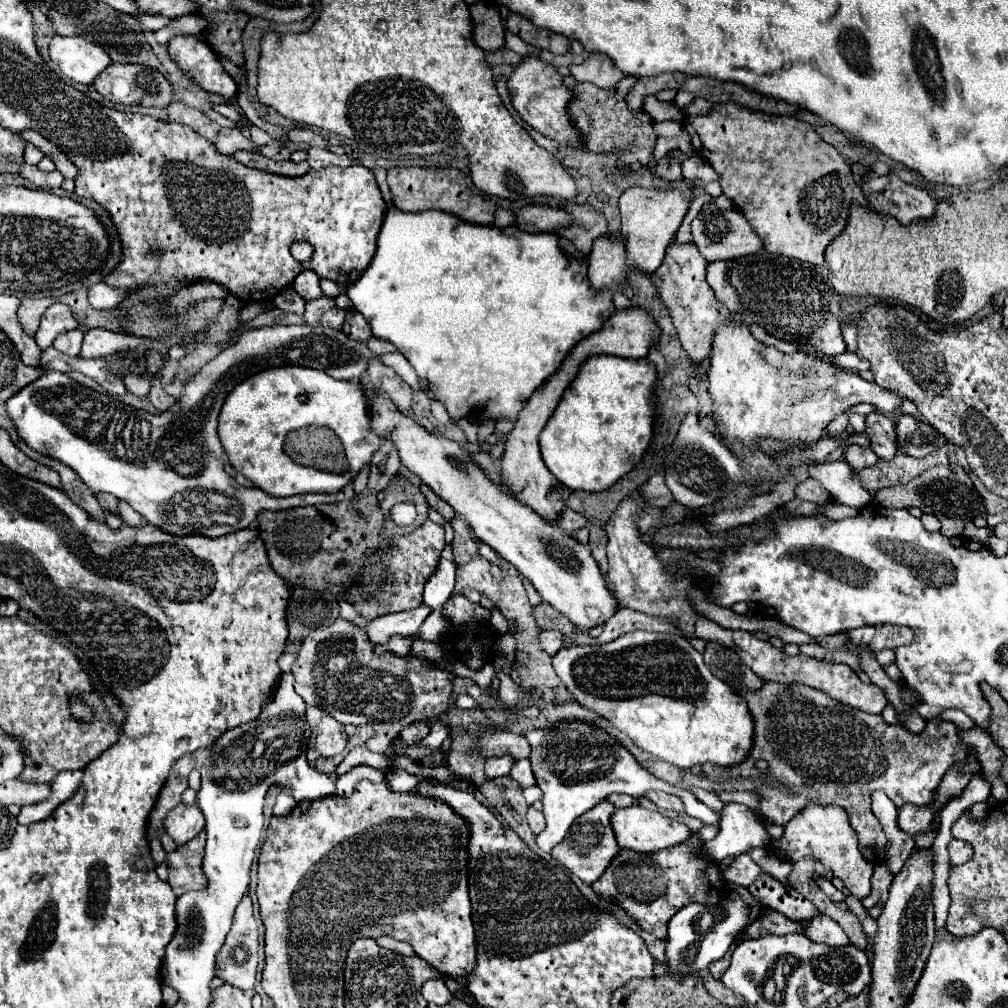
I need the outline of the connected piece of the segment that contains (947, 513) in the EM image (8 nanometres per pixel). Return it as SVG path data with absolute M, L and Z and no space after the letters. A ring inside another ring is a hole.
M955 464L949 466L935 466L923 474L919 474L915 480L907 482L905 486L891 486L883 488L875 494L875 502L887 508L907 508L917 506L925 514L933 514L941 522L941 532L945 536L961 536L965 522L971 522L979 516L985 516L985 504L981 494L975 490L973 480L967 476L967 472Z

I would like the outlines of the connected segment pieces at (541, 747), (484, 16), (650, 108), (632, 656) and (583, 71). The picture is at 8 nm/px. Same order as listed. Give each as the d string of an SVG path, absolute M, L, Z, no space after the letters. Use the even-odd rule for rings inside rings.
M563 722L551 730L533 730L527 732L525 738L531 744L531 768L537 780L537 786L543 792L543 814L547 820L547 828L537 834L537 846L543 852L551 852L569 832L575 818L579 818L589 808L603 802L609 794L629 794L633 798L643 798L649 790L663 790L667 794L675 794L683 800L685 812L703 824L719 824L719 814L705 806L691 790L675 788L647 770L643 770L637 760L617 744L611 736L601 730L595 730L583 722Z
M483 2L473 4L469 10L473 18L473 42L479 48L485 48L485 52L499 50L505 44L505 26L501 22L499 10Z
M645 96L643 102L645 112L655 120L655 122L665 122L665 120L683 120L683 112L673 104L673 102L661 102L655 96Z
M637 630L601 646L565 646L553 656L553 668L579 706L609 720L611 726L625 732L643 752L681 770L705 762L731 766L741 762L751 750L753 718L747 702L711 674L703 662L703 654L687 644L687 638Z
M589 54L589 58L579 66L569 66L571 76L579 82L591 82L603 90L615 90L623 72L611 64L609 58L601 54Z

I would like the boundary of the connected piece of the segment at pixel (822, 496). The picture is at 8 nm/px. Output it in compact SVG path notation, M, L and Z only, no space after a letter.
M807 478L805 482L801 482L795 488L795 494L799 500L809 500L809 502L817 502L817 504L825 504L829 500L829 492L813 478Z

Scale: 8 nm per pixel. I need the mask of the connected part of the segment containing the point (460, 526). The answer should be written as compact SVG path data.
M451 518L449 524L453 526L453 532L455 532L455 538L453 538L453 558L457 564L467 564L467 560L475 558L479 552L477 552L477 544L475 540L471 538L471 532L469 532L469 526L459 518Z

